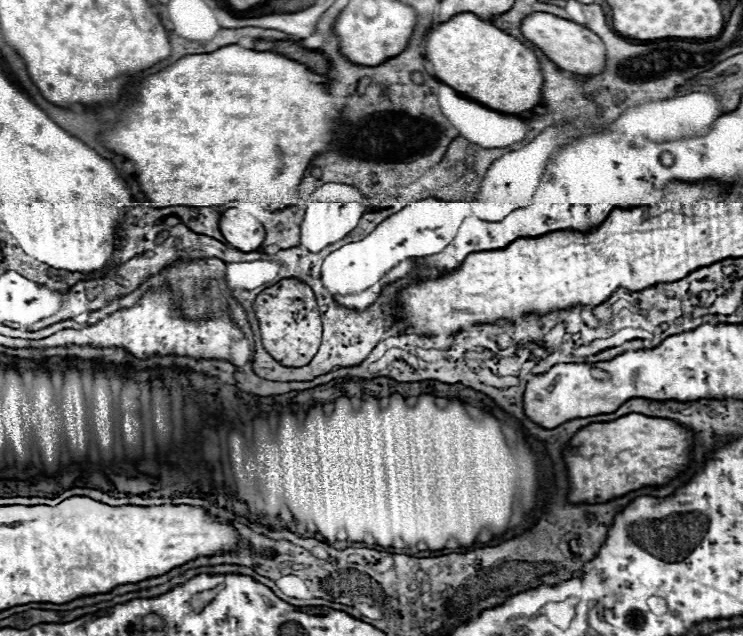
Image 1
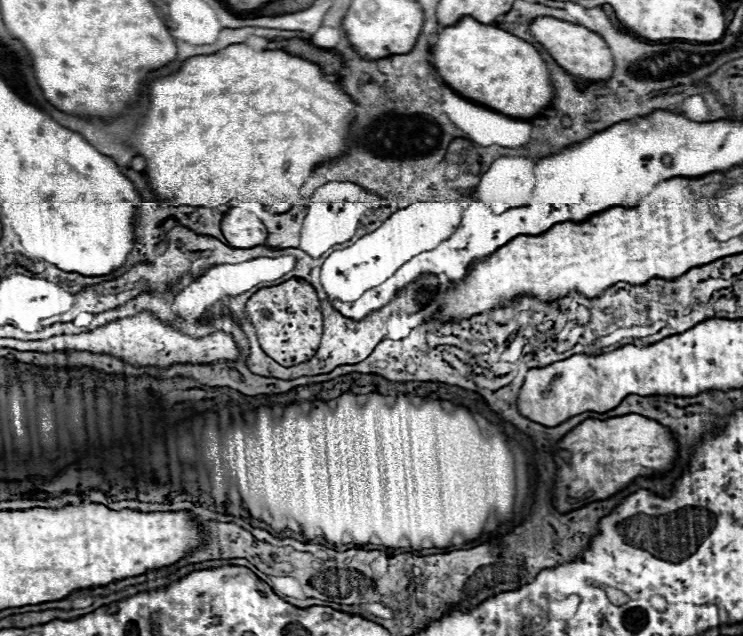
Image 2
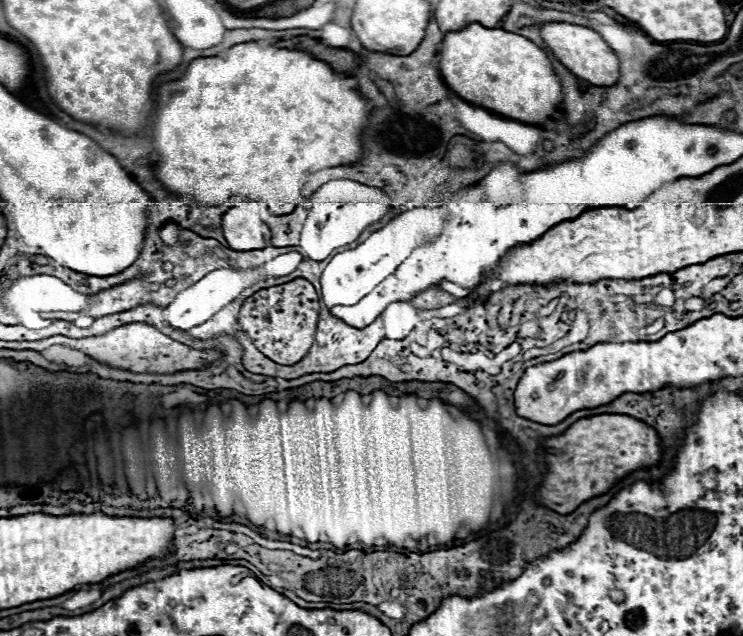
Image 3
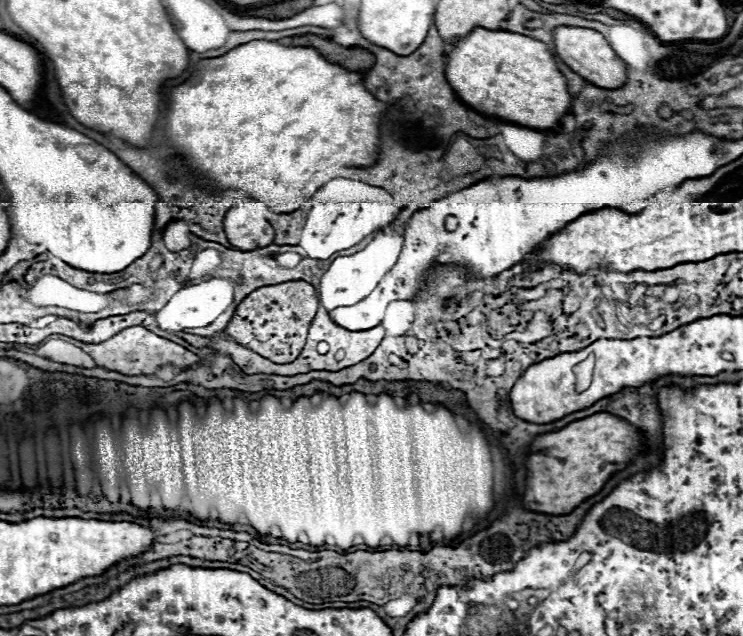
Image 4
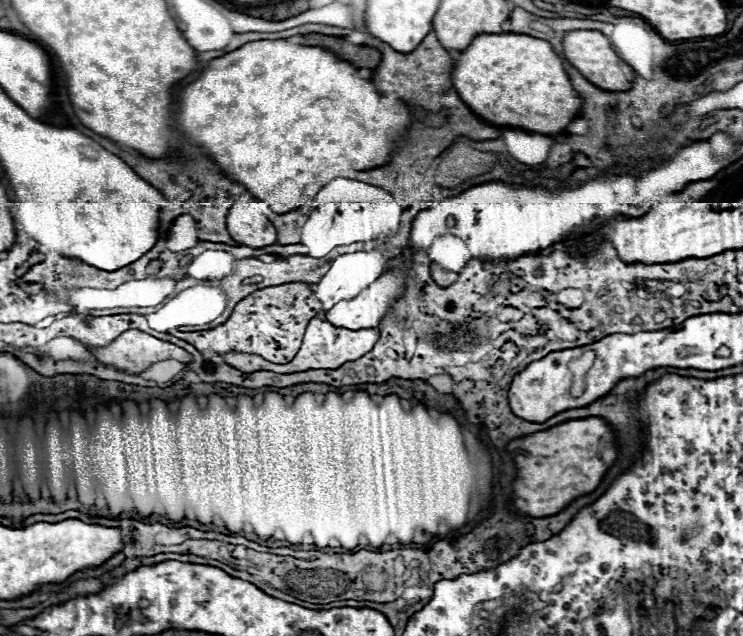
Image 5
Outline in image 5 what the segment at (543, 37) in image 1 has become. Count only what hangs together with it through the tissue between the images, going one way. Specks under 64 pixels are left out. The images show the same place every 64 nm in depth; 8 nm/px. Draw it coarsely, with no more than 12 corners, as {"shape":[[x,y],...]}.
{"shape":[[598,30],[564,36],[564,56],[598,88],[626,92],[634,70]]}

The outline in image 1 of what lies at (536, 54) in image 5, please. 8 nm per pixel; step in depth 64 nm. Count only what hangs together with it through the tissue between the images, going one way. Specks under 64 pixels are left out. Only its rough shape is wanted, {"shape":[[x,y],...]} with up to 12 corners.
{"shape":[[470,12],[430,28],[436,78],[518,116],[542,102],[536,52]]}

